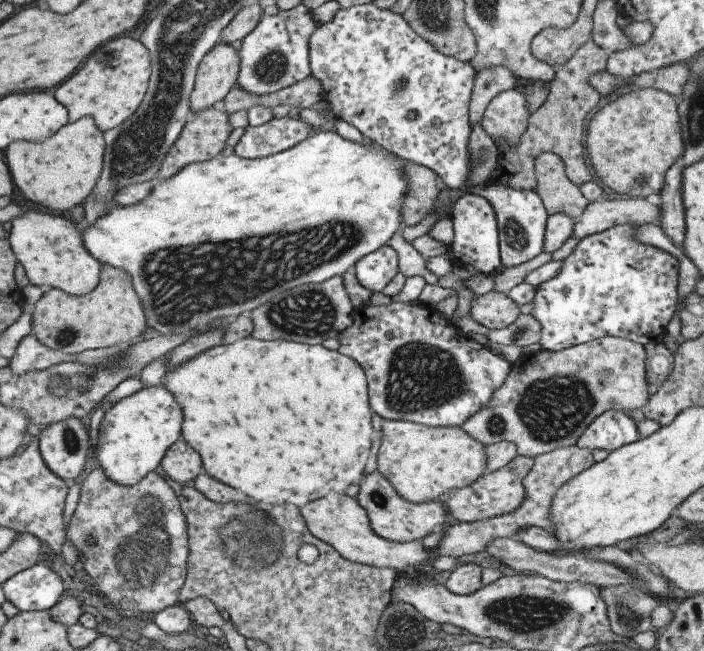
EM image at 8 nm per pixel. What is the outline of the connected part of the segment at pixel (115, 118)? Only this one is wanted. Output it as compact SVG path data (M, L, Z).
M119 36L97 46L97 50L69 76L61 82L53 96L69 112L68 120L75 122L81 117L94 120L101 131L119 126L137 110L148 87L151 63L147 49L129 36Z

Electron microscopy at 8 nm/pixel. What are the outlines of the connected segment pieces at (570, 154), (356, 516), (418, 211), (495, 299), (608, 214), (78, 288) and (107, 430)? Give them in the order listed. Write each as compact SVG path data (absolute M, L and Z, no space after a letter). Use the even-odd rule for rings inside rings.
M589 40L573 53L573 56L563 64L563 67L555 69L553 80L549 83L546 99L534 113L528 116L526 129L521 133L518 144L515 147L505 147L502 141L495 141L497 142L498 161L496 170L487 180L489 186L495 185L498 180L499 185L507 185L512 189L531 189L533 191L536 185L534 181L534 158L541 153L559 155L564 164L566 177L575 186L582 185L590 180L591 177L585 166L585 156L583 156L583 122L587 120L589 110L593 110L597 106L600 94L588 83L588 80L593 75L602 72L608 55L609 53L598 47L592 40Z
M329 491L324 497L306 502L298 511L310 534L328 544L345 560L374 567L392 568L397 574L403 574L413 570L412 567L421 566L423 560L429 560L431 563L434 559L430 550L422 548L417 541L396 543L377 536L369 526L364 508L343 492Z
M405 161L402 174L408 187L400 206L400 220L404 227L416 225L428 212L435 197L446 186L430 168Z
M489 291L473 297L468 306L470 323L487 329L509 326L519 315L520 307L506 294Z
M639 197L619 200L599 198L587 203L579 218L573 220L571 237L582 239L615 225L646 225L657 218L658 214L657 207Z
M27 211L10 220L8 243L23 266L28 284L42 289L57 289L74 297L88 295L99 282L100 264L85 250L77 225L67 217Z
M163 386L143 387L141 390L118 400L103 413L97 428L94 447L90 447L90 455L95 456L98 467L107 480L124 487L139 482L149 471L160 463L163 453L179 438L182 423L182 412L172 394Z

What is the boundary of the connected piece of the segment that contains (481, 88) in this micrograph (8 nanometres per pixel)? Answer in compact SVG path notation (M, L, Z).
M491 67L475 73L473 88L468 102L468 121L477 125L489 101L498 92L513 89L516 78L505 67Z

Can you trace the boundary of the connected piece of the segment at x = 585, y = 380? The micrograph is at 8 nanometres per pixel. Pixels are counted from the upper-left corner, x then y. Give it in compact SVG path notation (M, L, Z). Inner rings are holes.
M613 337L593 339L557 352L539 350L532 355L521 355L519 360L512 364L503 384L493 391L490 402L465 420L460 427L484 448L503 441L513 443L519 457L534 459L556 448L570 447L576 444L585 428L602 412L627 412L641 408L648 401L650 394L644 380L645 357L646 352L642 344Z

